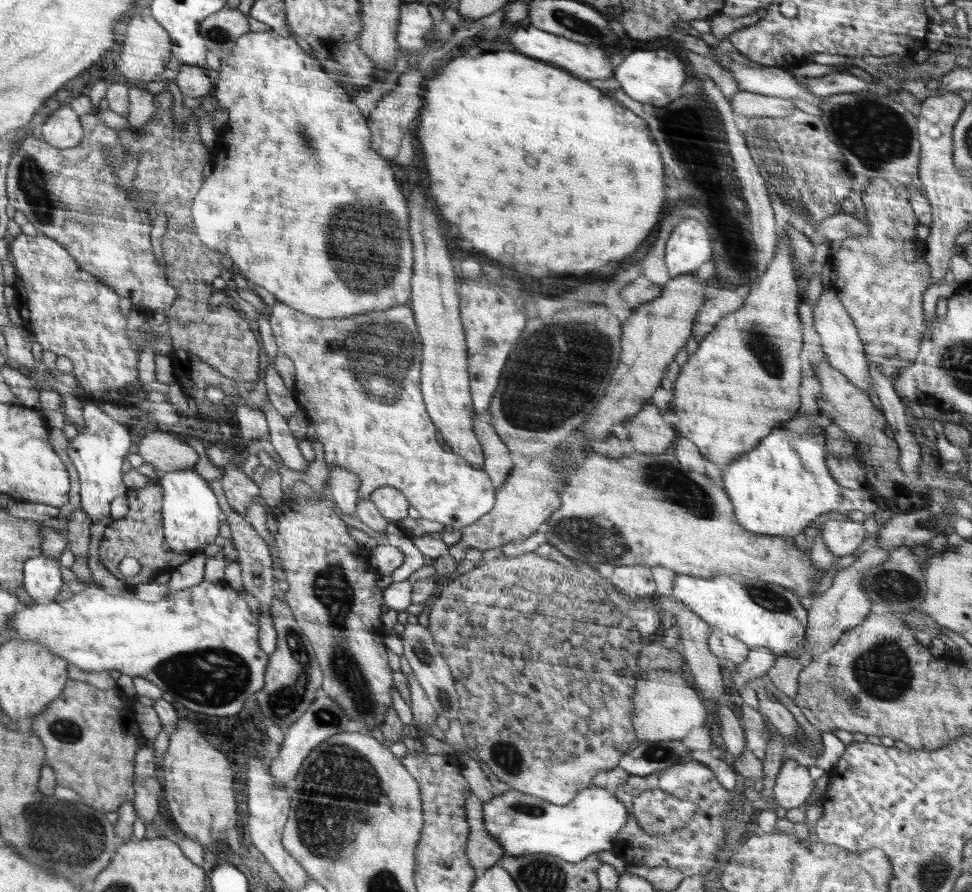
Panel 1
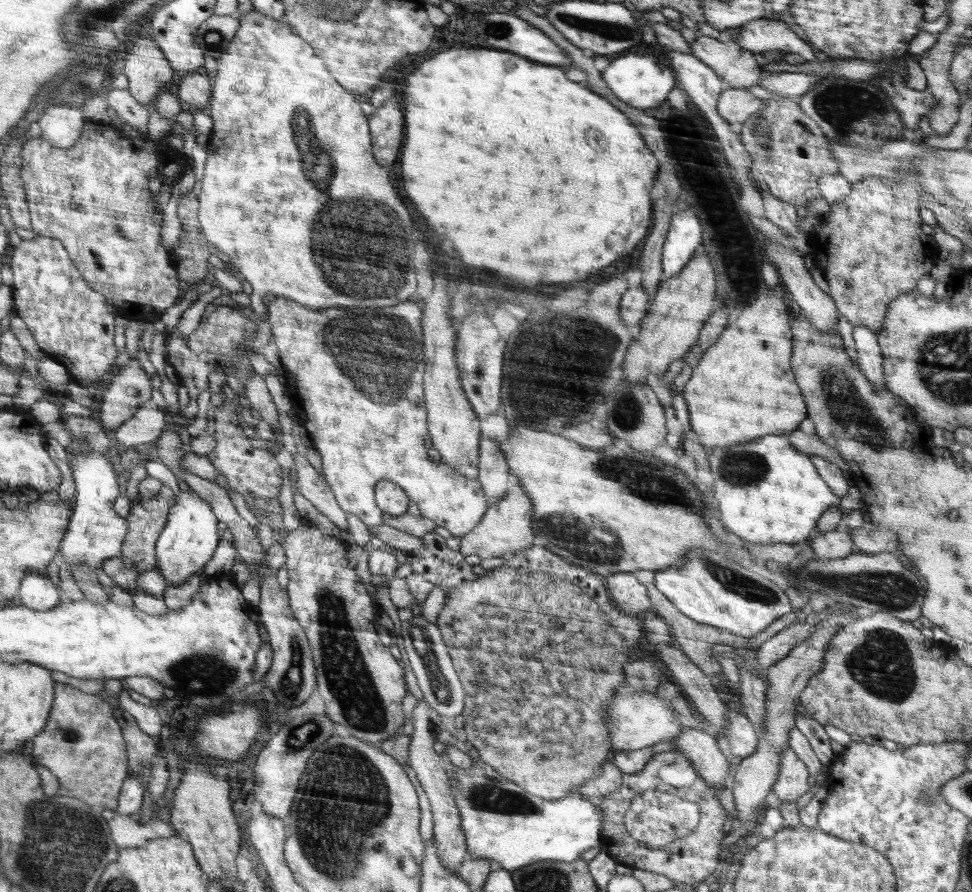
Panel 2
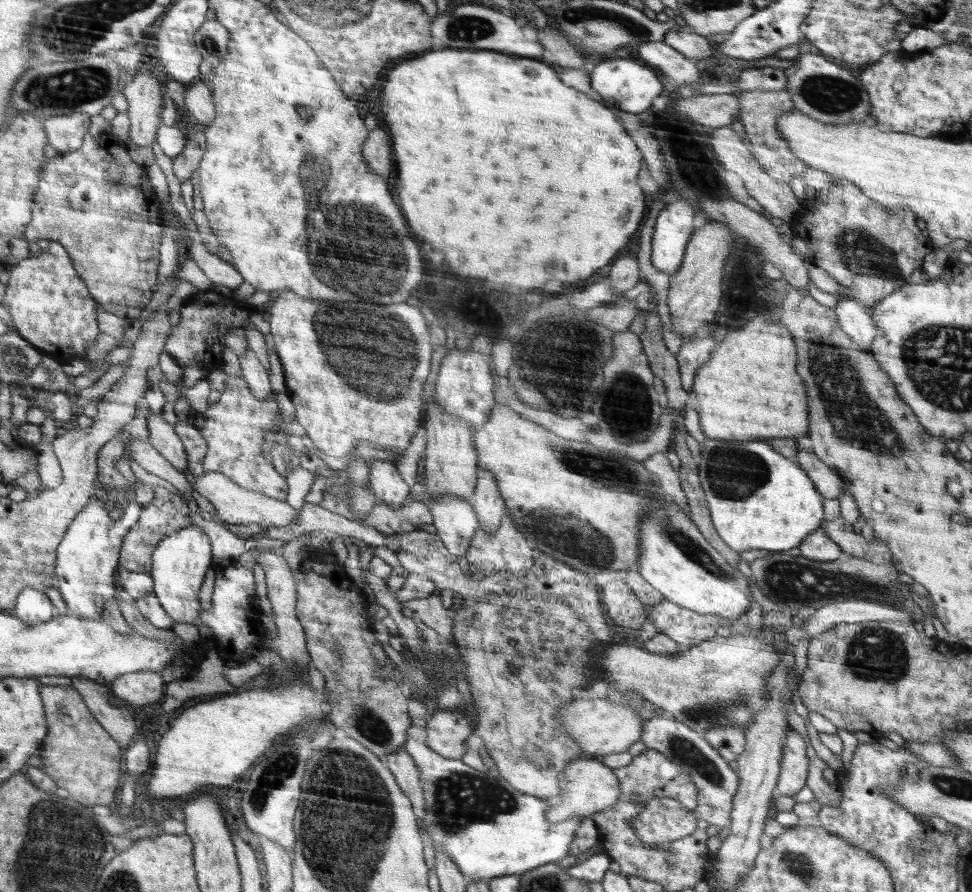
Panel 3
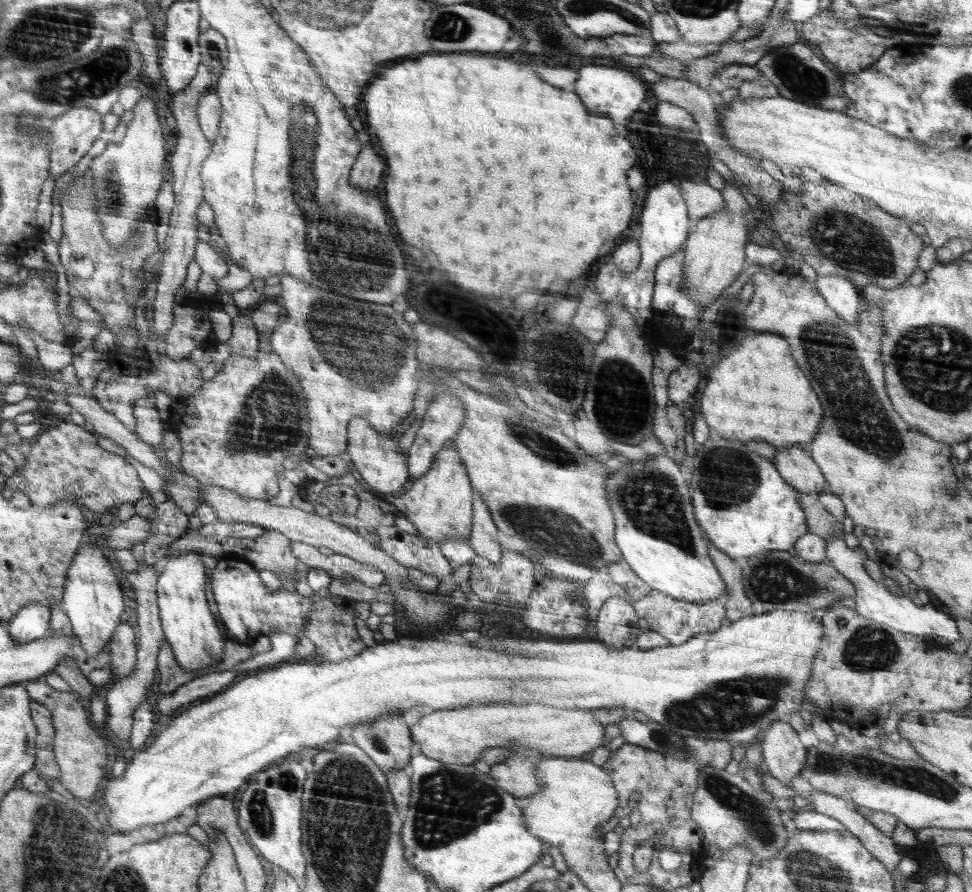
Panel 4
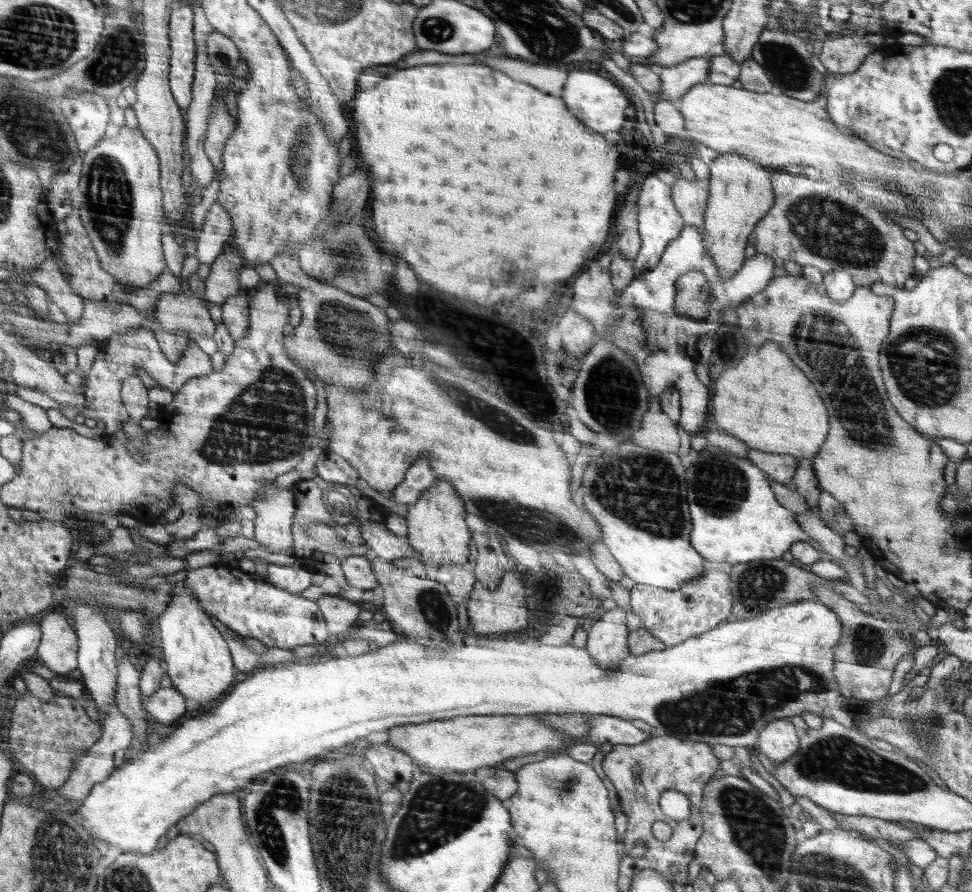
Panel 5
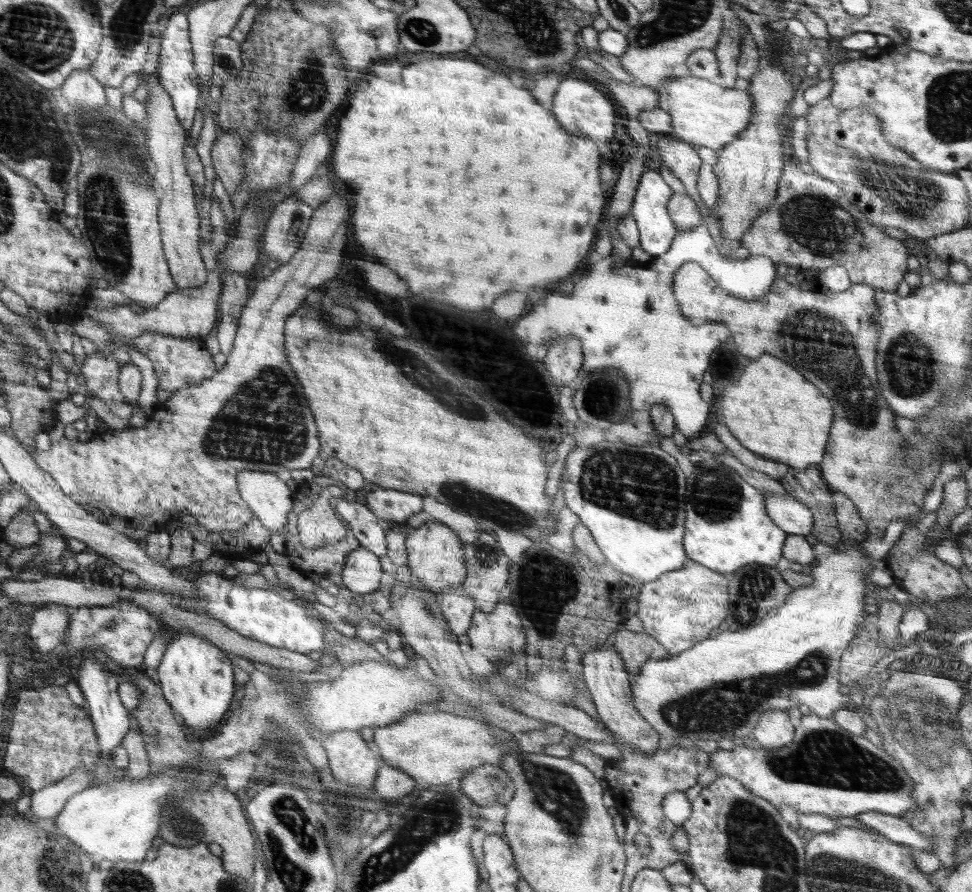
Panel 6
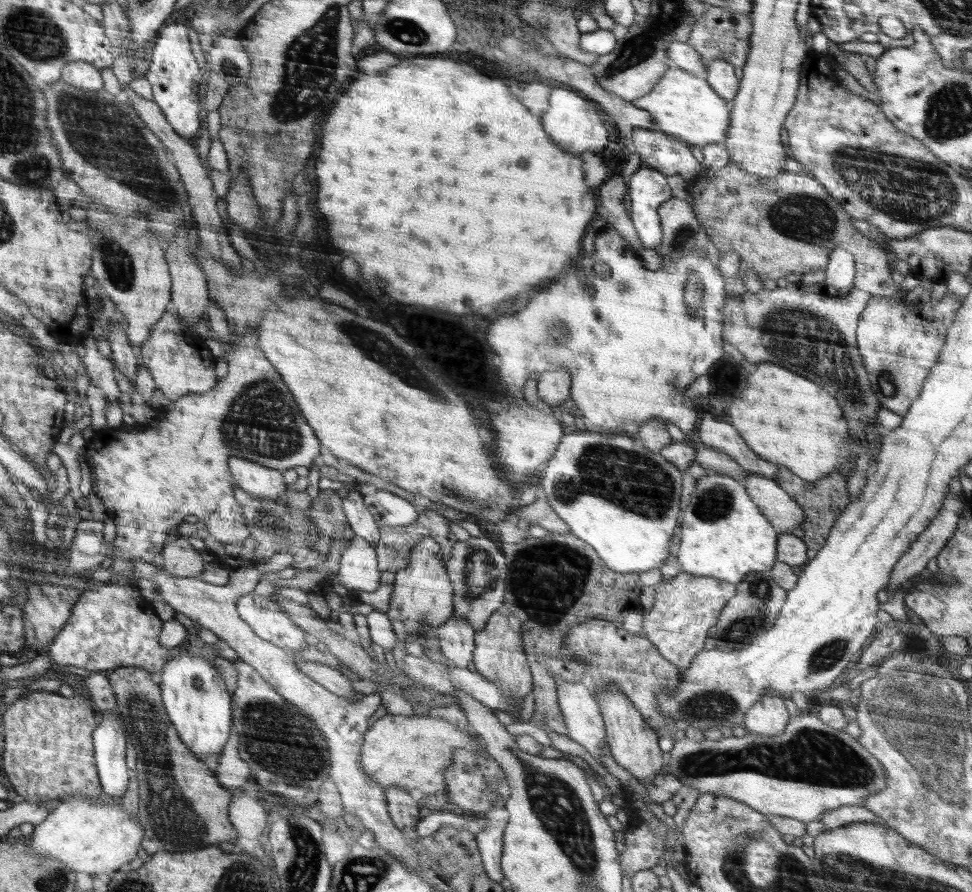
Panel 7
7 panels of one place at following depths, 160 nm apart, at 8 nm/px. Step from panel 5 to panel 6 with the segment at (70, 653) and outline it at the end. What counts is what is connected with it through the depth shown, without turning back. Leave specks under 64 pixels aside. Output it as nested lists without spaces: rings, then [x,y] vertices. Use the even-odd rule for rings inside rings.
[[[56,603],[37,607],[28,629],[39,652],[52,653],[64,643],[71,611],[71,608]]]

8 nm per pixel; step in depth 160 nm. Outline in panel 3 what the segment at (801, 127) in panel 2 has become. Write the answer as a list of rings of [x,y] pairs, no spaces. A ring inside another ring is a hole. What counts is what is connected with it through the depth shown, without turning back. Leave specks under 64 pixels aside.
[[[754,89],[742,91],[737,95],[739,106],[739,118],[742,120],[746,133],[745,141],[750,146],[756,164],[766,172],[772,180],[780,183],[789,183],[794,177],[804,178],[804,172],[809,166],[800,161],[792,154],[785,138],[779,134],[775,122],[777,118],[789,110],[796,109],[792,102],[790,93],[786,89],[782,90],[760,90]]]

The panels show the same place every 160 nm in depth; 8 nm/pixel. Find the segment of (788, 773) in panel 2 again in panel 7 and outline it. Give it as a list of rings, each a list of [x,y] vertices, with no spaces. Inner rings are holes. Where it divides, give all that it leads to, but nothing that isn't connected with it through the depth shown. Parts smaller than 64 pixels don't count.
[[[767,690],[744,714],[743,728],[757,735],[778,736],[784,732],[790,716],[785,700],[776,691]]]

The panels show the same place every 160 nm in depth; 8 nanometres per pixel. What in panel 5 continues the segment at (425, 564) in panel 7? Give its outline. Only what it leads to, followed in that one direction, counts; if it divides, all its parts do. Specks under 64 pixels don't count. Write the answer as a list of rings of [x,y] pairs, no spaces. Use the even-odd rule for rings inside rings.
[[[436,479],[436,483],[429,488],[412,506],[408,506],[406,517],[408,532],[406,539],[410,546],[421,554],[421,558],[442,564],[468,564],[471,531],[466,521],[466,505],[462,496],[455,492],[454,484],[450,480]]]

